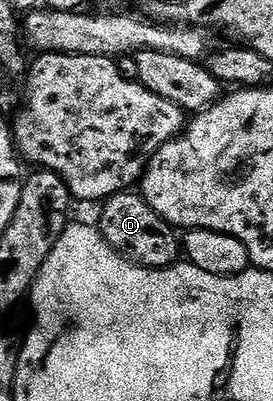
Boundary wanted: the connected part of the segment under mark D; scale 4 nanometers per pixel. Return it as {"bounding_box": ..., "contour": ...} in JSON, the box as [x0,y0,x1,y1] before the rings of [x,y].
{"bounding_box":[98,192,181,269],"contour":[[[139,192],[116,193],[103,202],[101,209],[104,210],[101,211],[98,222],[100,234],[106,239],[106,243],[123,257],[138,265],[144,265],[147,269],[170,269],[181,260],[181,234],[169,221],[163,221],[146,204]]]}

